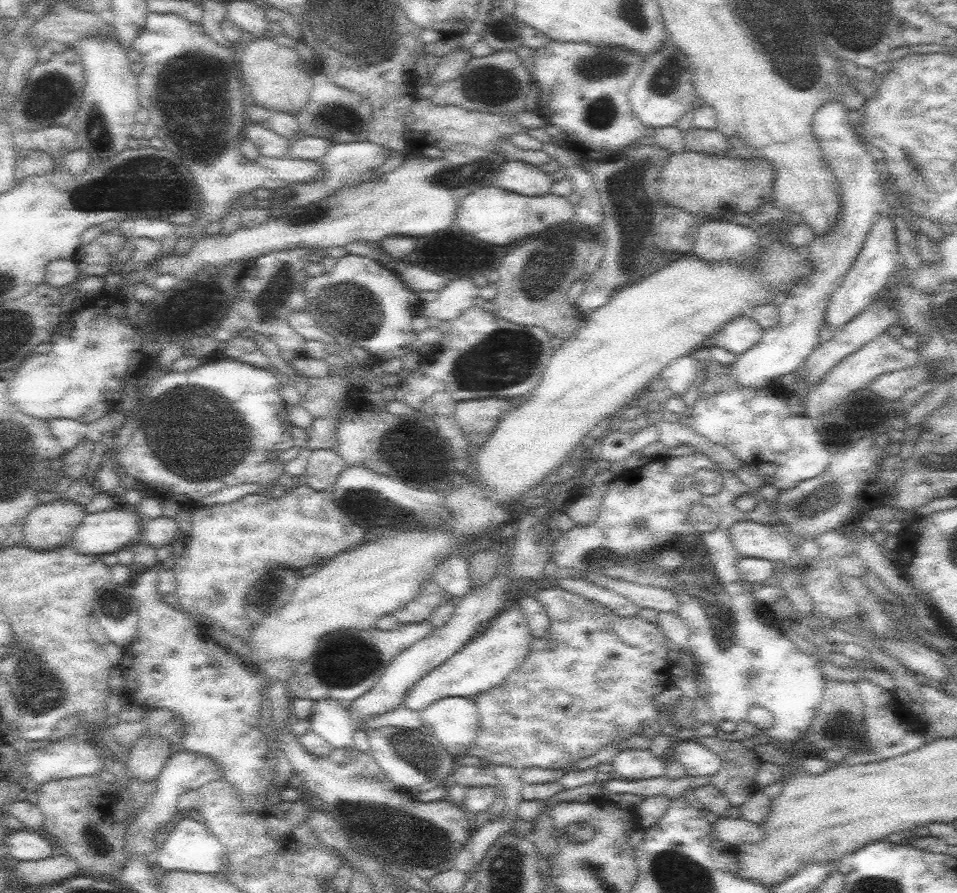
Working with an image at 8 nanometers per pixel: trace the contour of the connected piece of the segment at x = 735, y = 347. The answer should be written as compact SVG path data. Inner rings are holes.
M751 314L735 316L729 325L706 338L703 346L719 346L740 355L750 350L760 340L764 329L753 319Z

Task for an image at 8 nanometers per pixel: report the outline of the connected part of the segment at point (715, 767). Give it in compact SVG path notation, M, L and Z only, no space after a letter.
M680 740L674 748L676 760L678 760L690 776L709 776L715 775L723 766L723 760L712 752L706 745L700 744L695 740Z

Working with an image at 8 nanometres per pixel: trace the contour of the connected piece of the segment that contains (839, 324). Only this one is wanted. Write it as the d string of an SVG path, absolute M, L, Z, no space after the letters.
M886 212L880 213L864 241L861 254L850 267L844 282L832 293L832 298L829 300L825 324L831 328L832 333L846 326L864 308L868 308L874 300L880 298L880 290L886 286L886 282L901 264L896 231L893 218Z

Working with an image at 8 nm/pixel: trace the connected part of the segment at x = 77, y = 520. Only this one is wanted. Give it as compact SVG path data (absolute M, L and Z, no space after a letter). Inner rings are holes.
M68 499L40 502L26 517L22 546L34 551L52 551L64 547L69 544L86 515L85 506Z

